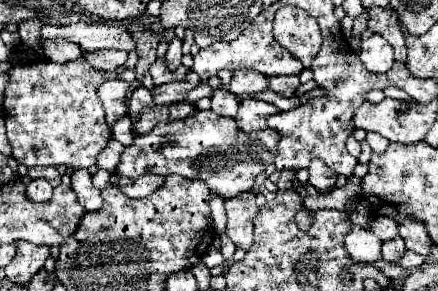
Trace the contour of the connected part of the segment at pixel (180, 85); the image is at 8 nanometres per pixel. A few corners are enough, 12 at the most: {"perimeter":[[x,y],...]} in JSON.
{"perimeter":[[196,74],[186,82],[170,82],[152,88],[156,104],[184,100],[186,92],[200,84]]}

